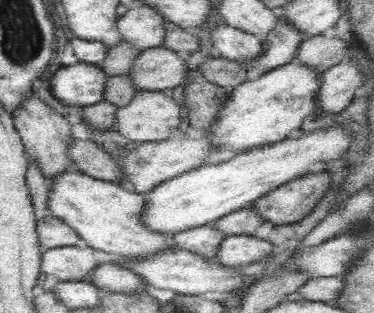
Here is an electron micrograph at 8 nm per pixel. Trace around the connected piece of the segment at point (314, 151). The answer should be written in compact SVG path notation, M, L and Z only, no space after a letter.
M326 127L320 130L303 133L295 140L264 144L262 147L252 148L246 152L236 154L222 163L205 163L198 168L192 168L174 178L160 182L156 188L145 196L146 205L141 210L141 223L152 232L163 234L165 240L173 238L177 232L196 228L202 224L213 223L215 220L226 216L238 209L251 207L260 196L266 195L270 190L286 184L289 180L298 178L312 172L314 169L325 165L328 160L342 158L344 152L350 148L350 133L338 127Z

